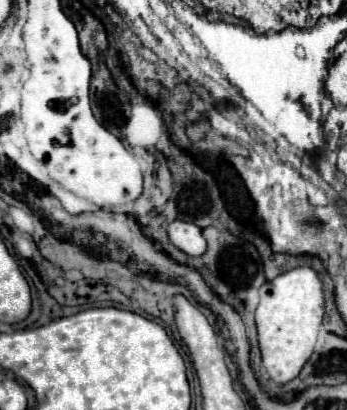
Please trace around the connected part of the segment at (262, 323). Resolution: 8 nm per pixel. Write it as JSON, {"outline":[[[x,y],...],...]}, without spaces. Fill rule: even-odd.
{"outline":[[[295,267],[287,273],[281,273],[273,281],[267,281],[259,289],[261,303],[257,307],[257,331],[263,365],[269,377],[285,385],[299,375],[307,359],[315,349],[315,341],[323,321],[323,287],[317,273],[311,267]]]}

